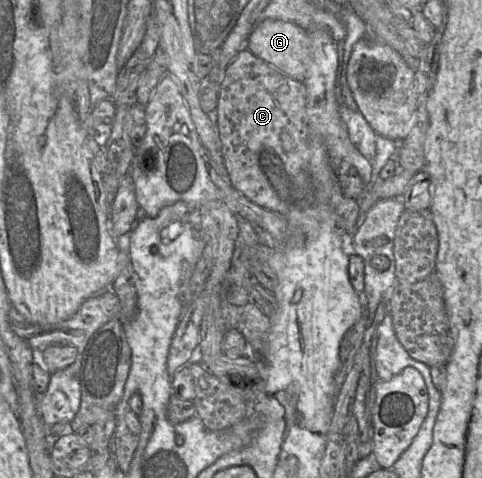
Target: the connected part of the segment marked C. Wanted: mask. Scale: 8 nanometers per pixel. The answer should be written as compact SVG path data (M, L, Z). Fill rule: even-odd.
M248 48L241 49L226 68L219 88L215 110L223 159L231 184L255 204L287 215L313 206L325 206L334 212L337 232L353 235L361 225L357 200L344 195L338 175L329 163L326 147L308 127L306 116L306 88L302 81L295 80L261 58ZM288 131L294 141L294 149L285 151L281 133Z

